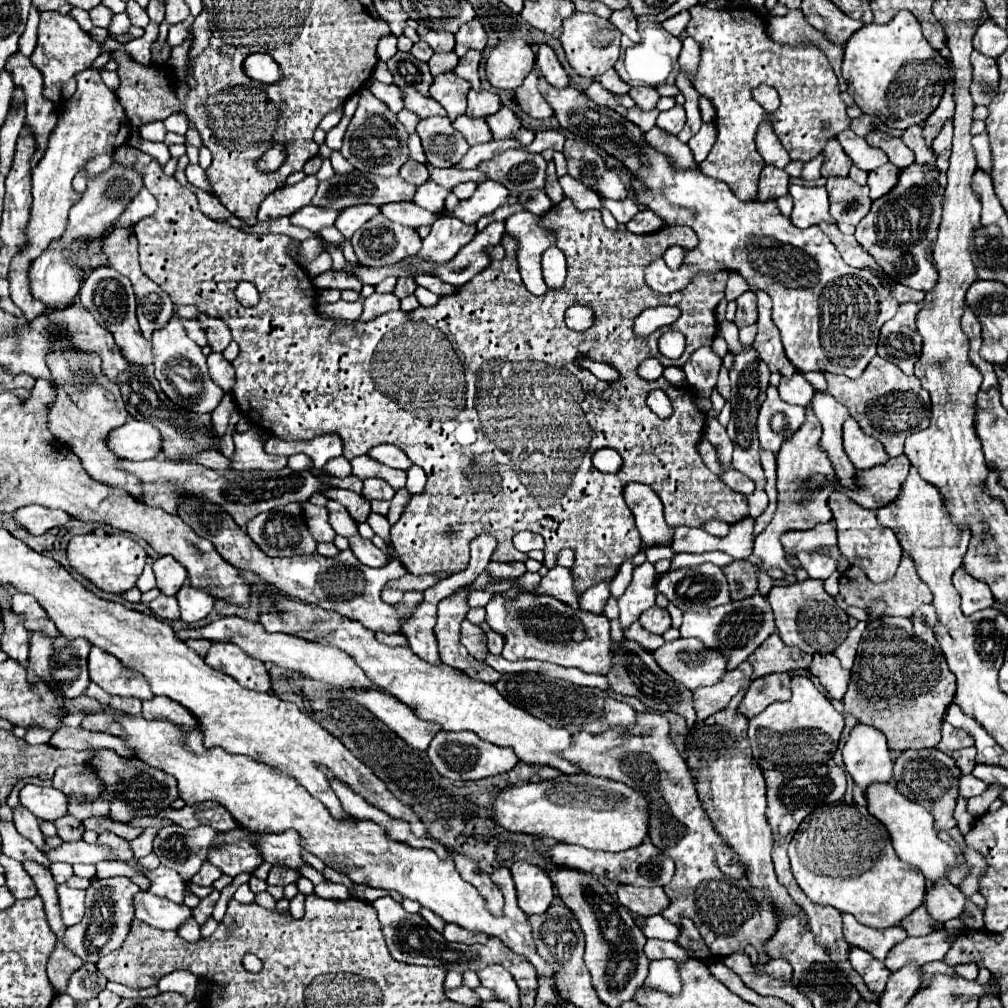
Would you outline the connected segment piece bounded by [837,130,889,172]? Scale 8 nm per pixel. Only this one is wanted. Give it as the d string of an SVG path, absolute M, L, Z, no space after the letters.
M843 130L841 134L837 134L837 140L843 146L845 154L861 170L871 172L871 170L875 170L875 168L879 168L879 166L883 166L883 164L889 162L887 154L883 150L879 150L875 146L869 146L865 142L865 138L859 138L853 130Z

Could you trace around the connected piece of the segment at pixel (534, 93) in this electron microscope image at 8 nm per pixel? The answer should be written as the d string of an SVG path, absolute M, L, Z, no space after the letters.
M531 70L527 74L527 78L523 80L523 84L515 90L517 94L517 102L523 108L523 112L527 112L531 118L551 118L553 110L551 106L545 102L545 98L541 96L539 88L537 88L537 74L535 70Z

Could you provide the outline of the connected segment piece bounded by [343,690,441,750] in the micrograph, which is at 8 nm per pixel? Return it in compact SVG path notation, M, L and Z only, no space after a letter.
M353 690L343 694L347 694L349 698L353 698L353 702L371 710L383 724L387 724L391 730L401 734L401 738L409 742L409 746L413 746L415 750L427 750L433 736L441 732L441 726L417 718L413 710L409 710L409 706L405 706L403 702L397 702L397 698L393 698L387 692L381 692L381 690L355 692Z

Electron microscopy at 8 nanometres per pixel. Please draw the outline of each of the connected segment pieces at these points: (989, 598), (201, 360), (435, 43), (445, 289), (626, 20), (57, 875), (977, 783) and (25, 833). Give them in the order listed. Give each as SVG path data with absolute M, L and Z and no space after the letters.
M957 568L953 574L953 586L961 594L961 610L963 614L973 614L977 610L989 608L995 604L995 598L989 586L981 580L969 576L963 568Z
M173 314L169 324L153 334L151 342L155 356L155 378L159 380L161 390L167 394L167 398L173 400L179 408L189 412L197 414L213 412L223 398L223 390L217 384L213 384L213 380L209 378L205 356L201 348L187 336L185 328L181 326L181 318Z
M425 26L417 28L417 34L421 40L425 40L435 52L451 52L455 48L455 36L449 32L439 32L439 30L429 30Z
M421 276L421 278L415 278L415 282L417 282L419 286L423 286L423 288L427 288L427 290L431 290L431 292L437 294L437 296L447 296L447 294L453 294L453 292L457 290L455 286L445 284L445 282L441 282L439 278L435 278L435 276Z
M625 8L625 10L617 10L611 14L611 22L625 34L629 36L633 42L639 42L641 36L637 32L637 18L633 14L631 8Z
M51 864L51 874L57 884L63 884L69 876L73 876L73 868L69 864Z
M967 774L967 776L959 778L959 794L963 794L965 798L979 796L985 788L987 788L987 784L981 782L981 780L977 780L973 774Z
M17 804L17 806L13 808L13 824L15 824L17 832L19 832L23 838L31 840L37 848L43 848L45 840L43 840L43 834L41 834L41 830L39 830L39 820L37 820L25 806Z

